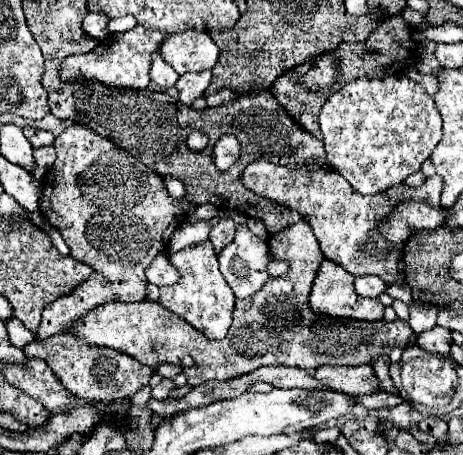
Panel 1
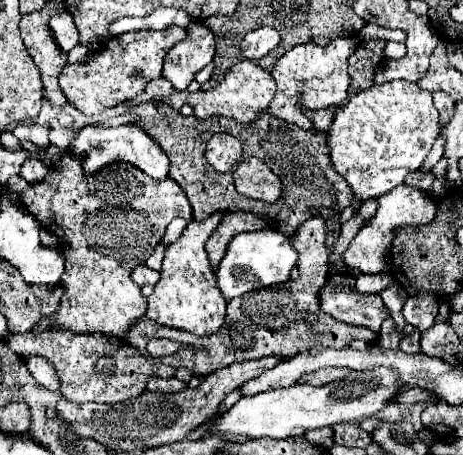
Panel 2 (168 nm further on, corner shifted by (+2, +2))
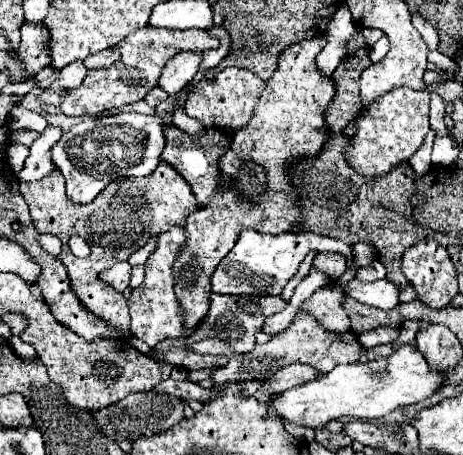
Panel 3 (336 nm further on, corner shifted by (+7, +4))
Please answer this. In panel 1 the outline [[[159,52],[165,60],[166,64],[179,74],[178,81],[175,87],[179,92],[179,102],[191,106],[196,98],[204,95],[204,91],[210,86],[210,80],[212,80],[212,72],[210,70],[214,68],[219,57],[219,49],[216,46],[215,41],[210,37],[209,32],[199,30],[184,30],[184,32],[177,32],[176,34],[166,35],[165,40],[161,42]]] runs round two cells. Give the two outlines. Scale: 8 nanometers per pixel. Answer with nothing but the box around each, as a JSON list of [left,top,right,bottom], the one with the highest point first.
[[159,29,219,76],[175,70,212,106]]

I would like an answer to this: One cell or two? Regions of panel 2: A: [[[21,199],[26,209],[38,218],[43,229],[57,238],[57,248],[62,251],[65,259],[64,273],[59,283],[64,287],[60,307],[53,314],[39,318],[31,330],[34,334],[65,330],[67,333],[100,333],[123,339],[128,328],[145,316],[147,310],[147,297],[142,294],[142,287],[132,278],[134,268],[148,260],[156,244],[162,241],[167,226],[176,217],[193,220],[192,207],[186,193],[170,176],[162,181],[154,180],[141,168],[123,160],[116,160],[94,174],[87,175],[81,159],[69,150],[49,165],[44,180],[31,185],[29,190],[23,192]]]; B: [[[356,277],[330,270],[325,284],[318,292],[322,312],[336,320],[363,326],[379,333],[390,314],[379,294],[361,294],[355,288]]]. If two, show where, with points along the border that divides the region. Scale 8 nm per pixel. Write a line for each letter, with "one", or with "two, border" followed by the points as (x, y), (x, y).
A: one
B: one

